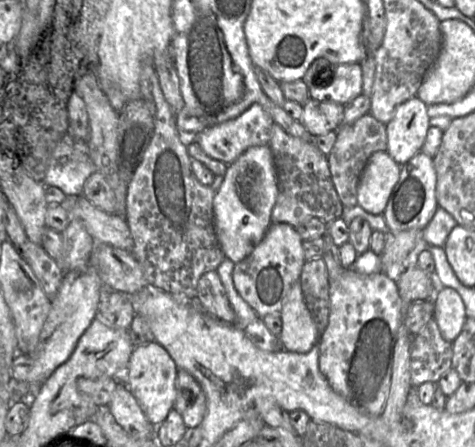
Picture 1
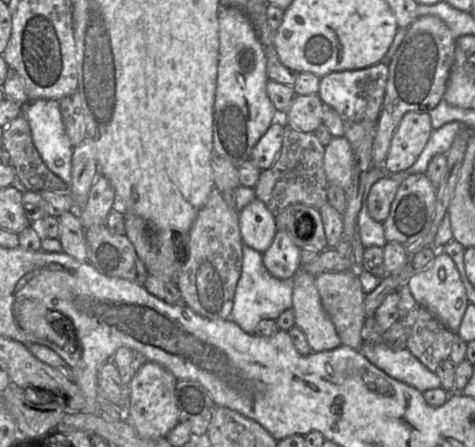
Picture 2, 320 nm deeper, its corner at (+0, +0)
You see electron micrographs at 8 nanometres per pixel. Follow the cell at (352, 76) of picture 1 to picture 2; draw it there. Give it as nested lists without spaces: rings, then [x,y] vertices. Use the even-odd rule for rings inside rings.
[[[380,62],[367,68],[337,71],[321,77],[318,95],[326,107],[332,108],[340,116],[344,137],[354,150],[369,132],[376,130],[389,76],[388,65]]]

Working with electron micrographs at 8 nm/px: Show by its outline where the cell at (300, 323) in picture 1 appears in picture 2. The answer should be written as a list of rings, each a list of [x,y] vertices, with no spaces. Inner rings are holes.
[[[302,268],[293,276],[292,303],[294,326],[305,334],[313,352],[329,351],[341,345],[337,331],[322,306],[315,276]]]

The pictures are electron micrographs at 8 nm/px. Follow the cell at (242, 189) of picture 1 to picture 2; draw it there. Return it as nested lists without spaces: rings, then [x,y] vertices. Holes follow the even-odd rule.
[[[258,198],[239,213],[239,227],[243,243],[261,253],[270,247],[277,232],[275,216]]]

